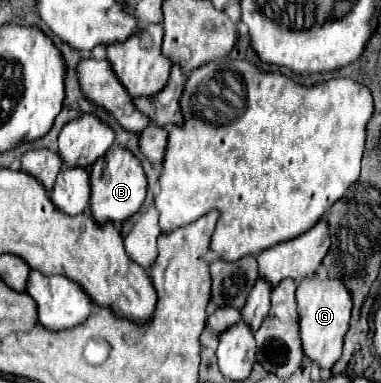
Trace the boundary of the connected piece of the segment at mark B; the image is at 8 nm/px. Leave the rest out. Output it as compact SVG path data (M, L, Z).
M113 145L99 161L95 161L95 165L91 165L89 209L99 223L105 223L105 221L121 223L129 219L131 215L139 211L139 207L145 201L145 195L147 195L147 177L145 177L141 161L133 155L131 149Z

